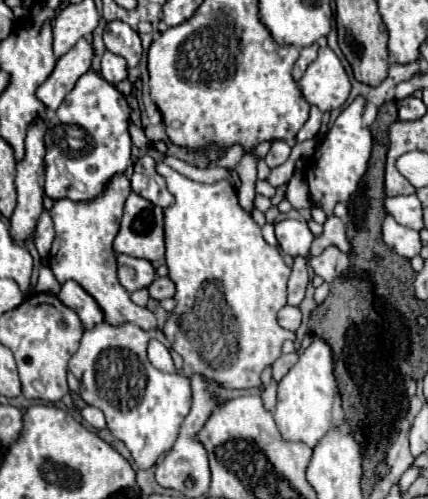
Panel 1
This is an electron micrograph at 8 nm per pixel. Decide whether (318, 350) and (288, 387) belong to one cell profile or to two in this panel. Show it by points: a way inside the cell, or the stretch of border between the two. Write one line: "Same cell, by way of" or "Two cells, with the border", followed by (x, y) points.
Same cell, by way of (304, 368)

